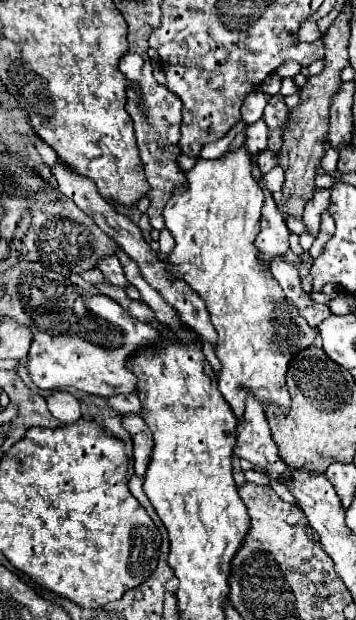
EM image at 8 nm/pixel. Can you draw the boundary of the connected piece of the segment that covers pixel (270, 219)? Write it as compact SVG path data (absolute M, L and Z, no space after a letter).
M255 158L251 162L253 162L253 178L257 178L257 184L261 184L261 190L265 194L265 202L261 208L261 230L255 244L261 250L261 262L269 264L271 258L283 256L289 250L289 228L285 224L285 218L279 214L277 204L271 198L271 192L263 184L263 174Z

